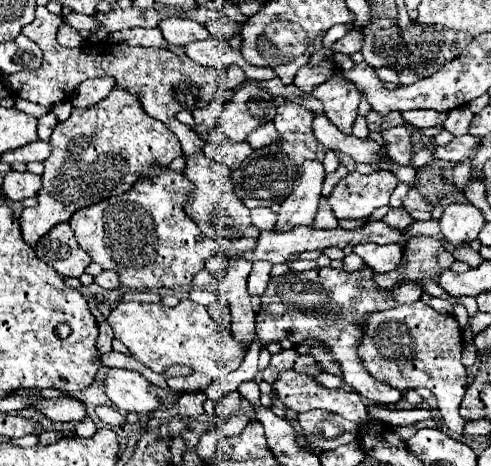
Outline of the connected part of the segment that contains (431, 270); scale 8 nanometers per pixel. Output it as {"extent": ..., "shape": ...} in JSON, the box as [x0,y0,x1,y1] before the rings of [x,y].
{"extent":[376,236,454,288],"shape":[[[418,236],[418,240],[410,240],[410,244],[404,248],[406,254],[400,262],[400,266],[388,274],[376,274],[376,284],[380,288],[392,288],[400,278],[408,278],[408,280],[432,280],[438,282],[440,280],[440,272],[450,270],[454,256],[440,244],[440,240],[430,238],[430,236]]]}

